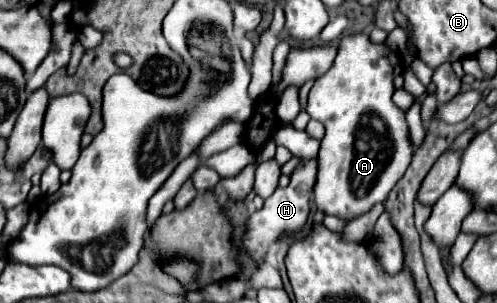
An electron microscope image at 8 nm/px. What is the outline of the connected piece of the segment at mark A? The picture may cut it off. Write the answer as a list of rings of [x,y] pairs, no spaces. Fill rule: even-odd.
[[[367,34],[345,36],[341,38],[341,46],[333,66],[309,90],[305,112],[325,126],[325,138],[321,140],[321,150],[317,156],[317,182],[313,186],[317,208],[325,214],[335,214],[339,218],[353,220],[355,216],[367,212],[373,204],[383,202],[387,198],[391,188],[411,164],[413,148],[409,142],[405,112],[399,110],[391,100],[395,92],[395,67],[403,67],[403,61],[399,60],[402,57],[399,55],[384,43],[373,44]]]

